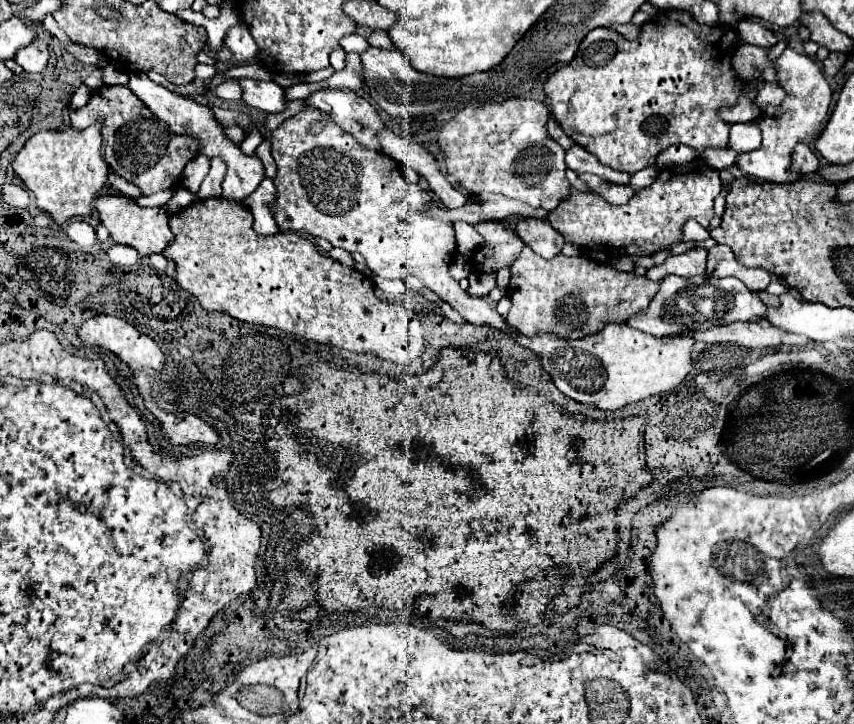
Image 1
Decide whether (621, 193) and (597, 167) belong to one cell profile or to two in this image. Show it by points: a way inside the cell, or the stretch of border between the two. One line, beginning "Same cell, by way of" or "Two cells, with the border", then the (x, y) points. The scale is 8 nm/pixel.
Two cells, with the border (579, 175), (590, 173), (597, 175), (598, 177), (600, 177), (600, 179), (603, 179), (606, 182), (611, 182), (620, 185), (630, 185)

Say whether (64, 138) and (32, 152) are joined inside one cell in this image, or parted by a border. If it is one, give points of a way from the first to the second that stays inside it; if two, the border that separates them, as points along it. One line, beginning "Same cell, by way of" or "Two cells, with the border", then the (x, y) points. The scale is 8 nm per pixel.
Same cell, by way of (45, 153)

